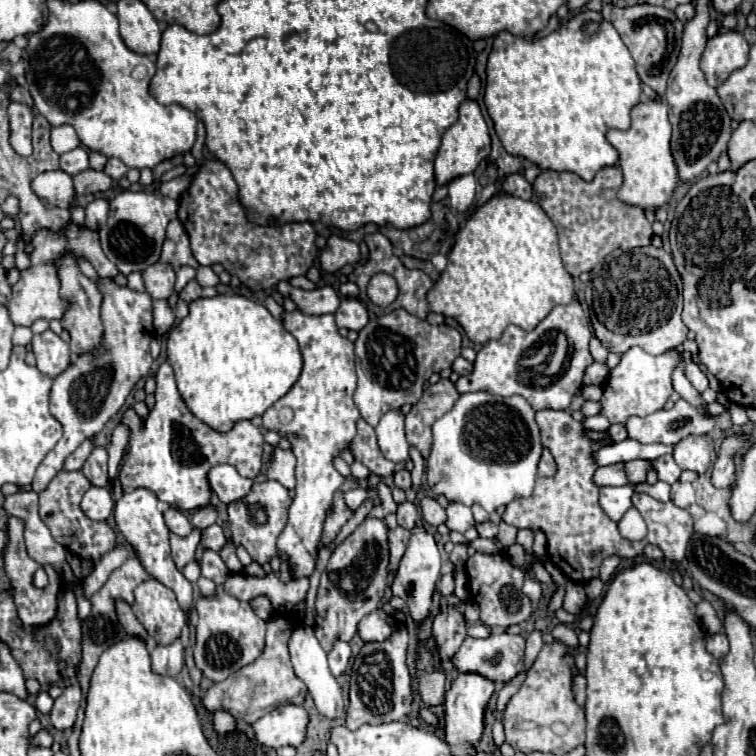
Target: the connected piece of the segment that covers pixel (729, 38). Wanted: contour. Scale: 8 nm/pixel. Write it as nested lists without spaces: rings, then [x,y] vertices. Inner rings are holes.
[[[739,32],[717,34],[707,42],[701,58],[701,70],[709,86],[721,86],[735,70],[747,64],[749,44]]]

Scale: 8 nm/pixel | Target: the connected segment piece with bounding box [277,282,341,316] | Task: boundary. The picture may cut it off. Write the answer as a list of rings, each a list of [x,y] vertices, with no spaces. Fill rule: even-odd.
[[[279,282],[277,290],[281,292],[281,296],[289,296],[297,304],[297,308],[309,316],[335,314],[335,310],[341,304],[341,298],[331,286],[303,290],[303,288],[293,288],[289,282]]]

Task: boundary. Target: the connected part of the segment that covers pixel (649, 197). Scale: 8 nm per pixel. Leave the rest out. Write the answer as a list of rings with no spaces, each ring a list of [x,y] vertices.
[[[649,100],[641,102],[631,112],[629,130],[609,130],[607,140],[619,152],[619,166],[623,170],[623,186],[619,190],[619,200],[629,206],[639,206],[641,210],[657,210],[665,206],[675,188],[679,186],[677,164],[671,154],[671,124],[667,118],[667,104]]]

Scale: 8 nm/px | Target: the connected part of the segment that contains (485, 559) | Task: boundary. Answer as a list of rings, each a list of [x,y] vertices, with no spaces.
[[[473,554],[465,564],[469,576],[471,598],[479,604],[481,622],[493,630],[505,630],[513,624],[525,622],[533,614],[533,602],[521,592],[525,574],[515,568],[505,554]]]

